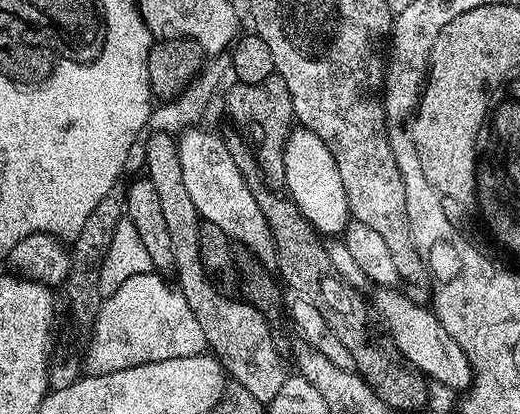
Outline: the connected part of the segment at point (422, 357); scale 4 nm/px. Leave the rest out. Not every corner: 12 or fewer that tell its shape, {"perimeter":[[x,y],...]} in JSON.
{"perimeter":[[378,288],[377,316],[406,361],[454,391],[473,384],[432,308]]}

